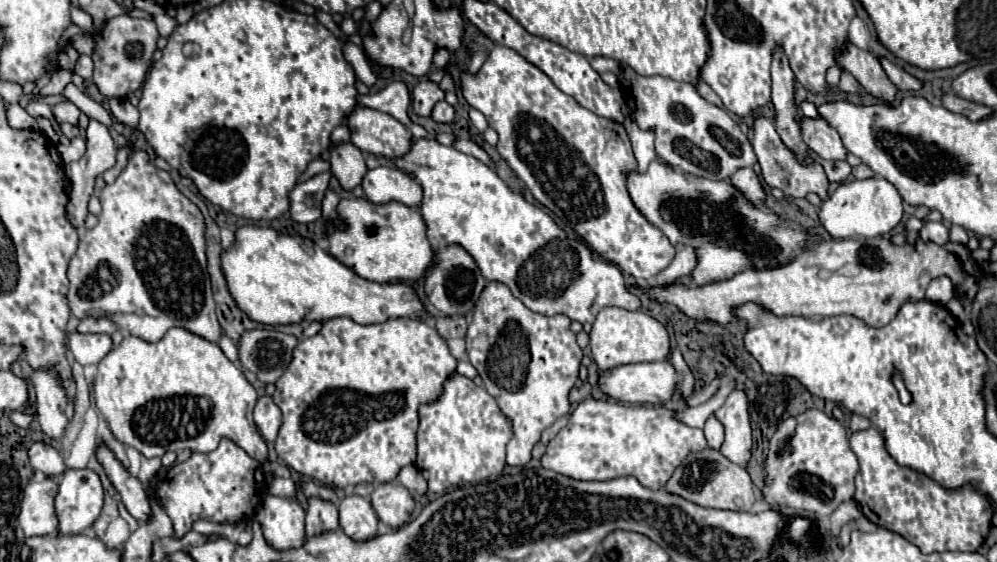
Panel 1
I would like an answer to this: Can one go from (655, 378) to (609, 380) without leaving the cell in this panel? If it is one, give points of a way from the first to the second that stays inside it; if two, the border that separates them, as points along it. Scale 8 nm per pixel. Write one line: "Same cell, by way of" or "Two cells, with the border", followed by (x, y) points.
Same cell, by way of (633, 381)

